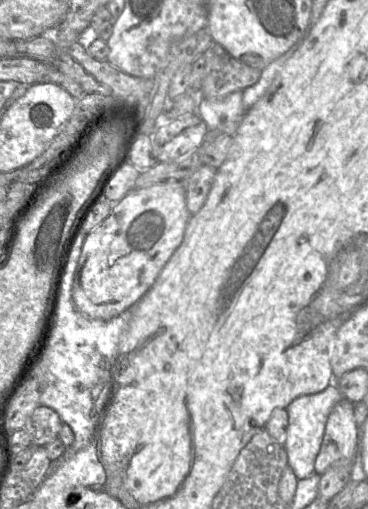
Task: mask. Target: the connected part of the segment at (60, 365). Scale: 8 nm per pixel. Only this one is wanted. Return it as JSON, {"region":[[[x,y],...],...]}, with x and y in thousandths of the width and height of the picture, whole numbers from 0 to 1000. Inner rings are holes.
{"region":[[[215,454],[182,487],[179,517],[168,525],[163,546],[158,546],[144,623],[109,686],[63,749],[65,752],[82,739],[101,745],[111,760],[109,796],[149,806],[168,829],[193,839],[201,851],[201,868],[188,880],[179,878],[177,890],[166,896],[171,904],[196,896],[250,864],[302,772],[304,719],[315,703],[326,664],[345,642],[356,615],[356,609],[348,607],[299,629],[261,629],[223,619],[204,605],[196,589],[196,562],[234,464],[231,456]]]}

